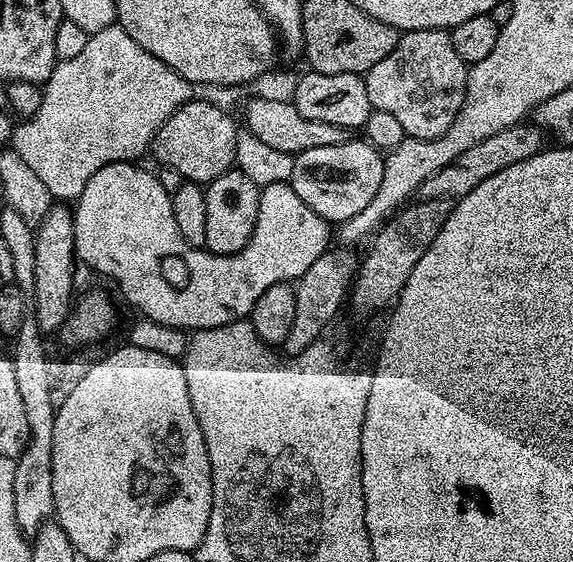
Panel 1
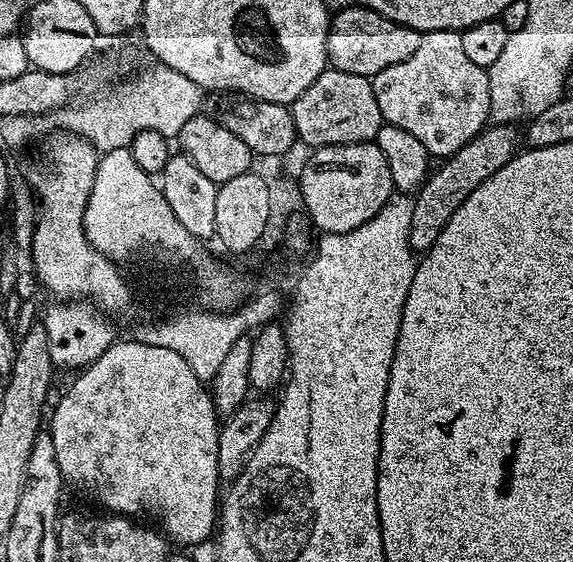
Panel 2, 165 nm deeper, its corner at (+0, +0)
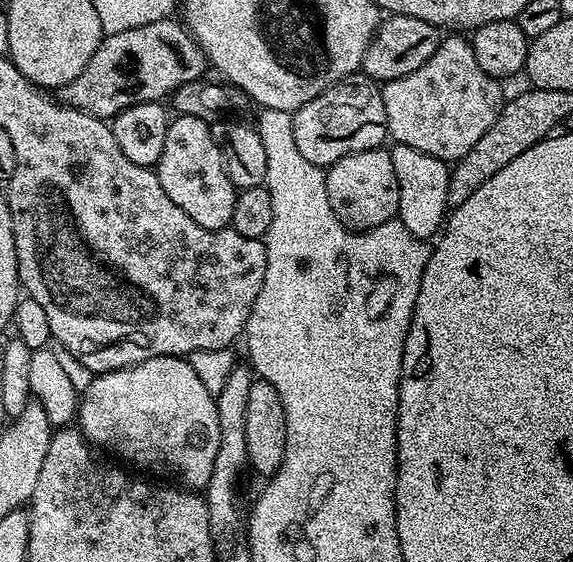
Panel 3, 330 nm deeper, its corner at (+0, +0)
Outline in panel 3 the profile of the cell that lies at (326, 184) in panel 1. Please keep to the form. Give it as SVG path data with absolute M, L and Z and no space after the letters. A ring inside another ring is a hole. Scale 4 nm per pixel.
M387 147L346 154L346 158L338 158L338 162L327 165L324 177L326 198L330 198L330 206L345 228L349 230L377 228L382 226L382 222L397 215L398 174L394 174L392 154Z

